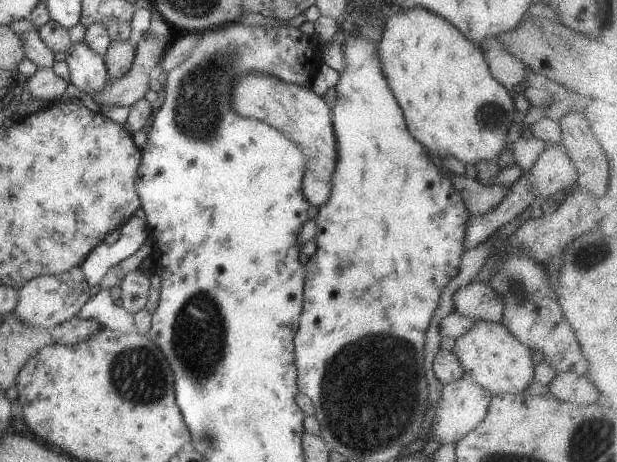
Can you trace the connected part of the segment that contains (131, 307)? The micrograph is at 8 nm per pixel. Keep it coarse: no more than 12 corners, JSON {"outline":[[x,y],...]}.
{"outline":[[139,269],[127,272],[120,306],[134,315],[145,307],[149,279]]}

